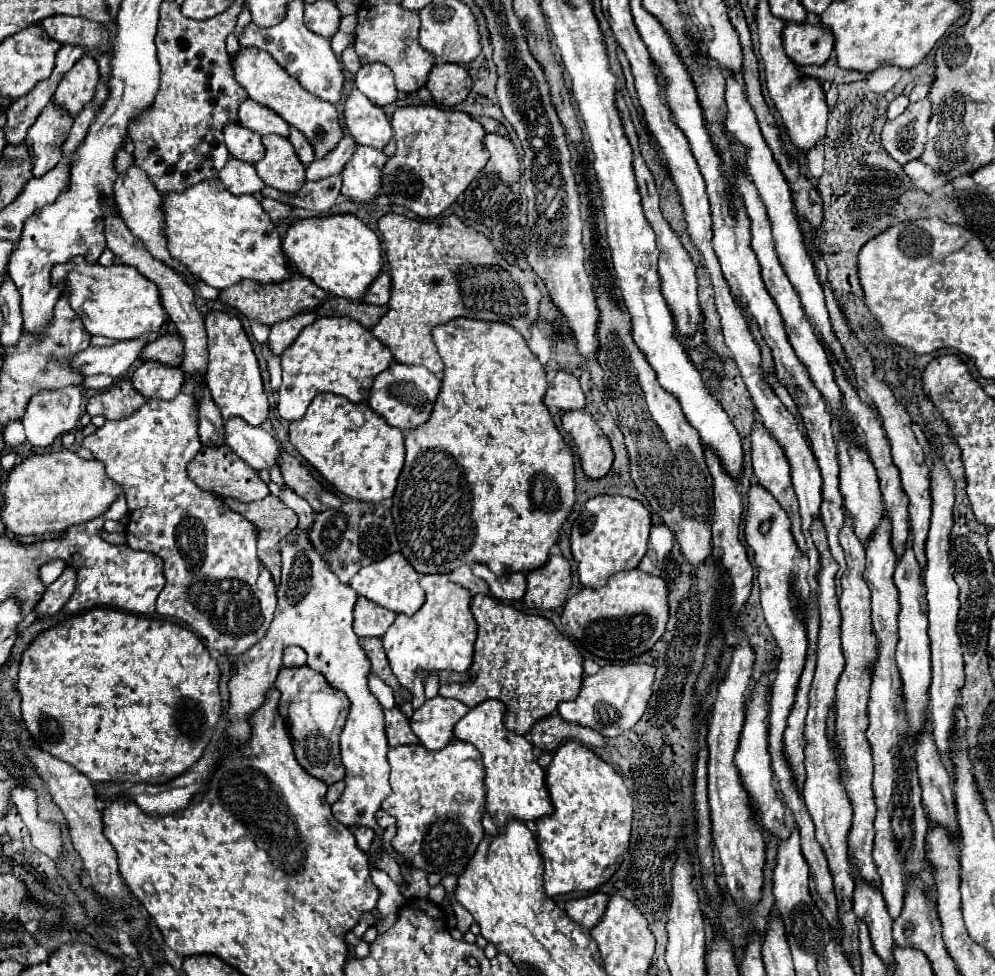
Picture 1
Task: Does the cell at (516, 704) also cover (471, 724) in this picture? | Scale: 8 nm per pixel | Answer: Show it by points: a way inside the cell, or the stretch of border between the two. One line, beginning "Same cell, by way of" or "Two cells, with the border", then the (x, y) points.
Two cells, with the border (470, 709), (482, 704), (485, 700), (493, 699), (503, 702), (506, 706), (506, 712), (503, 716), (505, 728), (509, 732), (525, 737)

